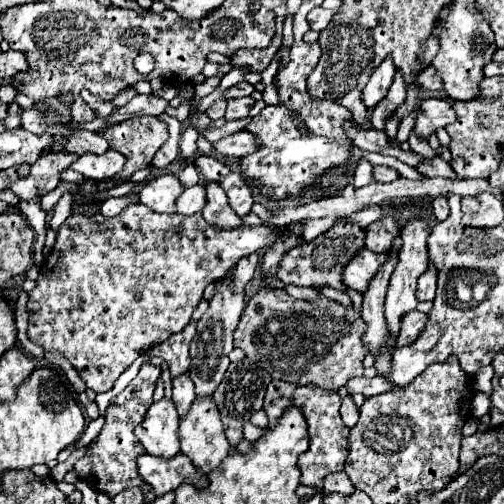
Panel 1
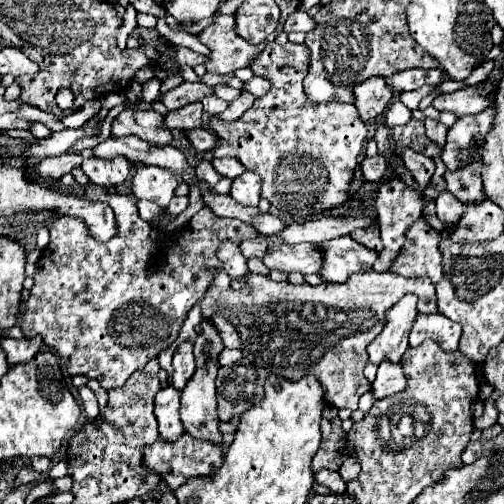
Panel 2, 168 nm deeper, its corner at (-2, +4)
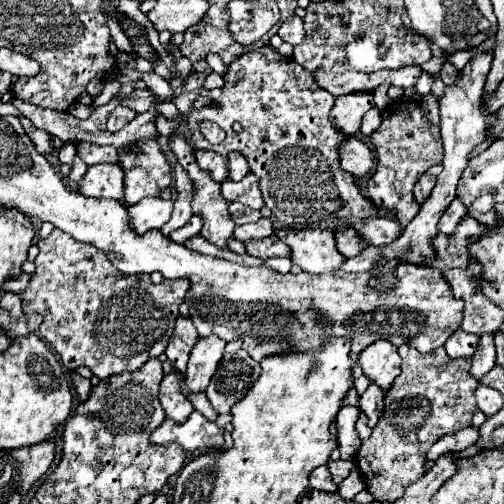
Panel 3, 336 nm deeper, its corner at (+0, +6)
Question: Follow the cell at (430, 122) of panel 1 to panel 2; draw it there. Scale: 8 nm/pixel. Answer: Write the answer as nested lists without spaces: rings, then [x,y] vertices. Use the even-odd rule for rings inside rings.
[[[482,84],[482,86],[468,86],[462,90],[456,90],[452,94],[438,94],[432,102],[432,106],[438,112],[454,112],[458,118],[464,114],[478,114],[486,108],[488,94],[492,92],[496,84]]]

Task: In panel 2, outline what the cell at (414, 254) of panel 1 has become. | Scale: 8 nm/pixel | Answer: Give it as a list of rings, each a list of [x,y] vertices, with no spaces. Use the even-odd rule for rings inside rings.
[[[406,294],[390,310],[386,310],[384,330],[368,346],[372,364],[380,364],[384,358],[398,362],[408,350],[408,336],[418,314],[416,302],[418,298],[414,294]]]

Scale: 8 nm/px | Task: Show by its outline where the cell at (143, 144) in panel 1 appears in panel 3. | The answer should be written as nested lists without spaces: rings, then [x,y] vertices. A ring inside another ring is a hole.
[[[116,106],[110,116],[108,116],[108,122],[106,122],[106,128],[110,132],[116,132],[116,130],[122,130],[128,122],[132,122],[136,118],[136,112],[126,108],[126,106]]]

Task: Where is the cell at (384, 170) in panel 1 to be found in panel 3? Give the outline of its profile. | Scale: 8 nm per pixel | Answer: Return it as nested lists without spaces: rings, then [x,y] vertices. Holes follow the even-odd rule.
[[[354,136],[338,146],[338,154],[340,154],[340,168],[344,168],[354,176],[366,176],[374,164],[372,150]]]

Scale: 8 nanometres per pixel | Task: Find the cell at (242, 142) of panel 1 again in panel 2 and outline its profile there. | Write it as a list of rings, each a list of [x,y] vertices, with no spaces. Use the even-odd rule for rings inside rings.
[[[194,128],[194,130],[186,130],[186,136],[188,140],[192,142],[192,146],[198,150],[198,152],[212,152],[212,148],[218,146],[220,138],[206,130],[206,128]]]

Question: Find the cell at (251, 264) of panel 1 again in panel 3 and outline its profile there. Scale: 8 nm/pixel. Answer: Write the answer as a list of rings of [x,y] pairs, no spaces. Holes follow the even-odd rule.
[[[258,220],[254,224],[242,224],[242,226],[236,226],[234,228],[234,238],[240,240],[240,242],[246,242],[246,240],[262,240],[266,236],[270,236],[274,232],[272,228],[272,220]]]

